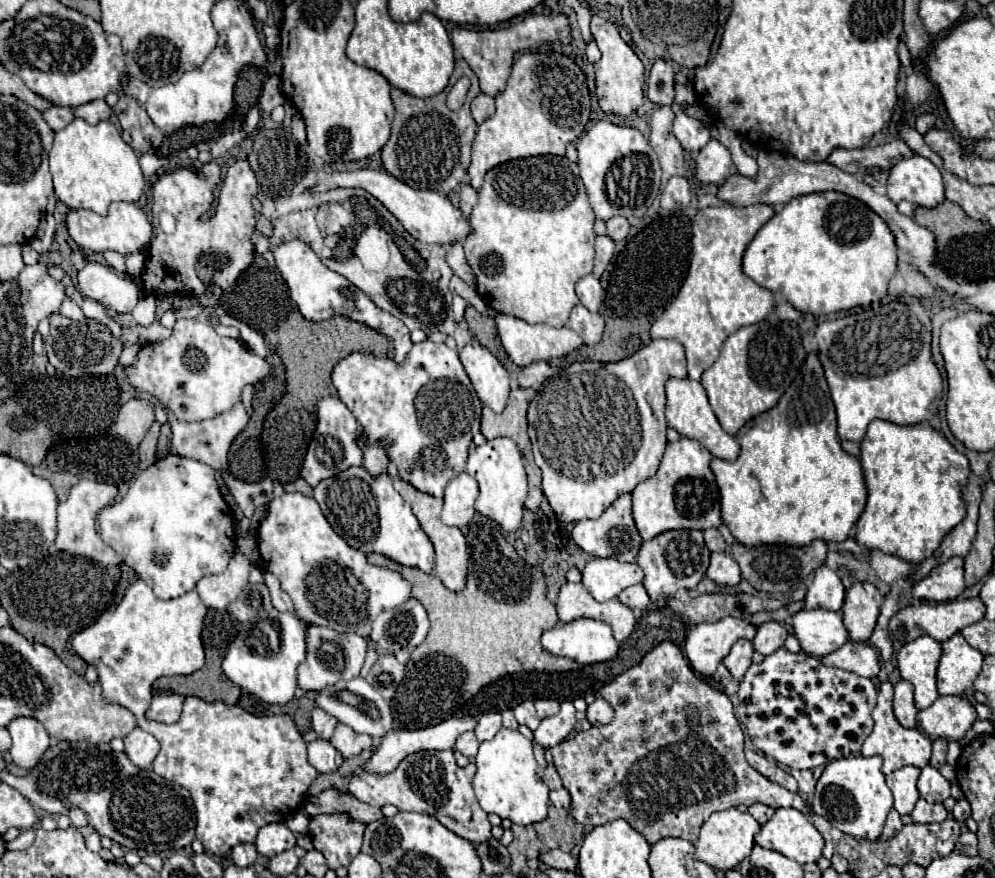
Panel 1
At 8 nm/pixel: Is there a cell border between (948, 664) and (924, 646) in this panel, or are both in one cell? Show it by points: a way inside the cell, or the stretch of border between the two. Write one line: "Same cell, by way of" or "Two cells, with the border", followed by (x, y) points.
Two cells, with the border (938, 696), (938, 689), (936, 686), (936, 674), (939, 659), (941, 658), (942, 653), (941, 644)

